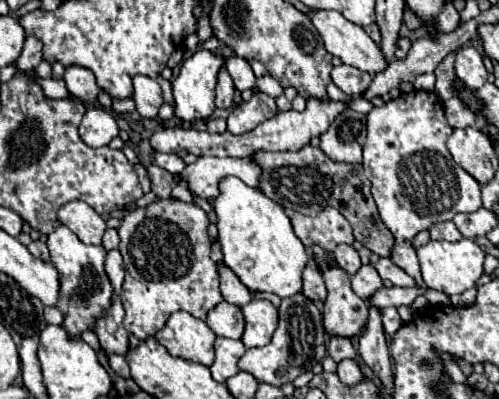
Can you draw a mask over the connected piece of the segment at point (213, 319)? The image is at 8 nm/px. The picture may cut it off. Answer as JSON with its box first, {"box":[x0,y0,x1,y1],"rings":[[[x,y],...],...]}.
{"box":[205,302,245,340],"rings":[[[219,302],[213,310],[209,310],[205,322],[217,336],[225,336],[225,338],[233,338],[233,340],[241,338],[243,326],[245,326],[241,308],[229,304],[229,302]]]}

